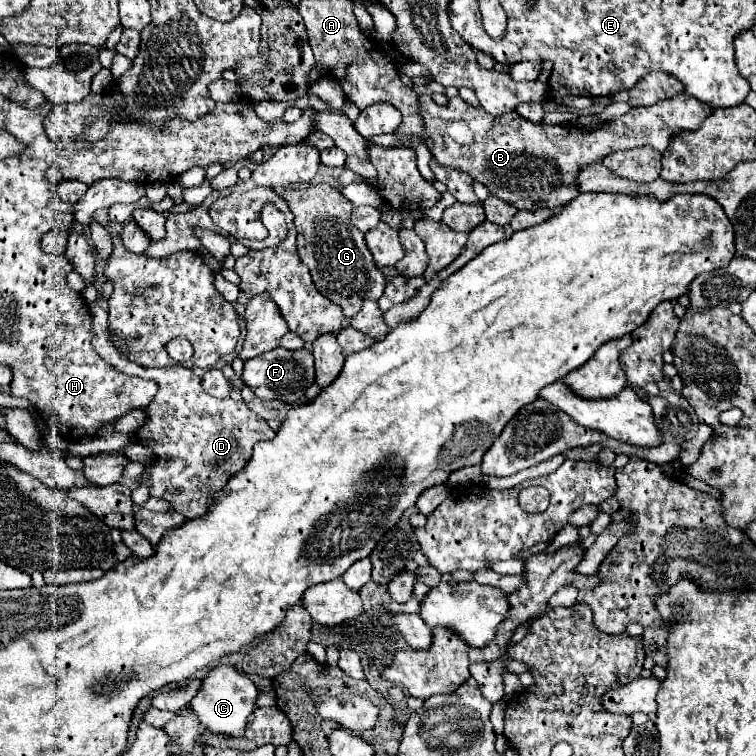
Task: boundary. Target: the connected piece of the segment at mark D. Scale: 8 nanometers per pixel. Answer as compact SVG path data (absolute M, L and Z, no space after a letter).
M94 302L90 306L96 334L94 350L116 370L158 382L156 400L146 408L150 418L134 434L140 444L152 448L154 458L158 460L146 466L146 472L152 476L150 494L168 500L174 510L186 518L200 518L210 508L214 494L226 486L232 474L246 466L254 444L272 440L276 432L266 424L266 420L256 416L246 402L234 402L230 398L216 400L202 392L202 376L192 368L142 368L142 364L126 360L122 348L116 346L110 336L108 312L102 306L102 302Z

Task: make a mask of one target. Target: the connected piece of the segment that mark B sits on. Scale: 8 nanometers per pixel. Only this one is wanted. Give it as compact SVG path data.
M680 94L674 98L660 100L658 104L646 106L646 108L632 108L628 114L604 124L596 130L578 130L576 126L546 126L546 124L534 124L518 116L516 112L508 112L502 116L490 116L482 108L468 106L460 96L452 98L448 106L438 106L430 96L420 96L420 114L424 116L426 124L426 144L436 158L440 166L456 168L466 174L470 174L476 182L482 182L488 186L490 194L496 198L506 200L508 204L514 204L518 210L534 210L534 208L560 208L574 200L578 196L576 192L576 174L582 166L602 160L602 156L608 156L616 150L630 150L636 146L654 146L658 150L664 150L670 146L670 140L678 132L700 128L702 120L710 116L710 106L694 100L688 94Z

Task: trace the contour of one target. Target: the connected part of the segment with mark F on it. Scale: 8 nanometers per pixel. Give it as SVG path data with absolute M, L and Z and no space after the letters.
M274 348L270 352L264 352L262 356L250 358L244 362L242 380L246 386L252 388L252 392L260 400L282 400L282 402L302 402L304 390L310 382L314 382L314 358L312 352L306 348L300 350L286 350L286 348Z

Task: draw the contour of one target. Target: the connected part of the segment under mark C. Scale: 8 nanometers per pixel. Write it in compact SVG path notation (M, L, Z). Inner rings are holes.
M228 664L228 666L218 666L204 676L198 694L190 702L190 708L196 712L200 724L208 732L228 738L238 738L246 728L246 718L256 708L256 698L258 698L256 686L246 676L242 676L238 668Z

